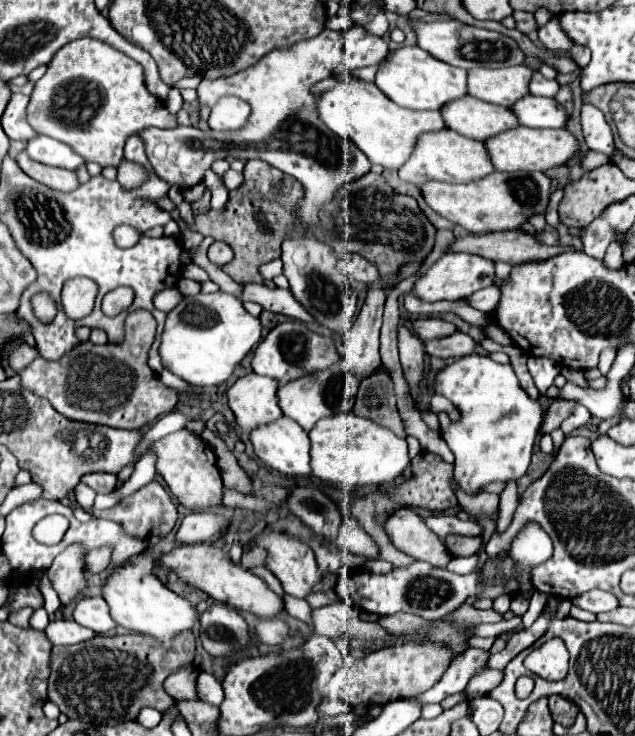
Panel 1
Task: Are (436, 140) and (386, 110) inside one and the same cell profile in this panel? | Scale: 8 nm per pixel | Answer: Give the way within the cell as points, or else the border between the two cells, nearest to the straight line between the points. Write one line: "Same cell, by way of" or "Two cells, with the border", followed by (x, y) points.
Two cells, with the border (397, 170), (400, 170), (400, 167), (406, 163), (408, 157), (412, 154), (416, 139), (420, 135), (430, 131), (439, 131), (445, 126)

